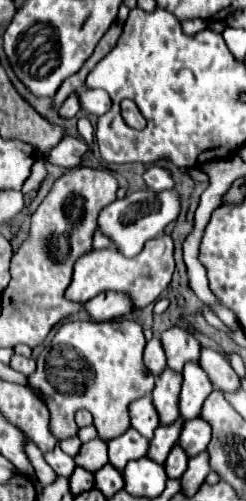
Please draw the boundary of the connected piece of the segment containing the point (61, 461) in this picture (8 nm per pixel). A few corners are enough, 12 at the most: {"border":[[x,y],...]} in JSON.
{"border":[[57,444],[45,452],[45,462],[57,476],[69,478],[75,468],[73,458]]}

